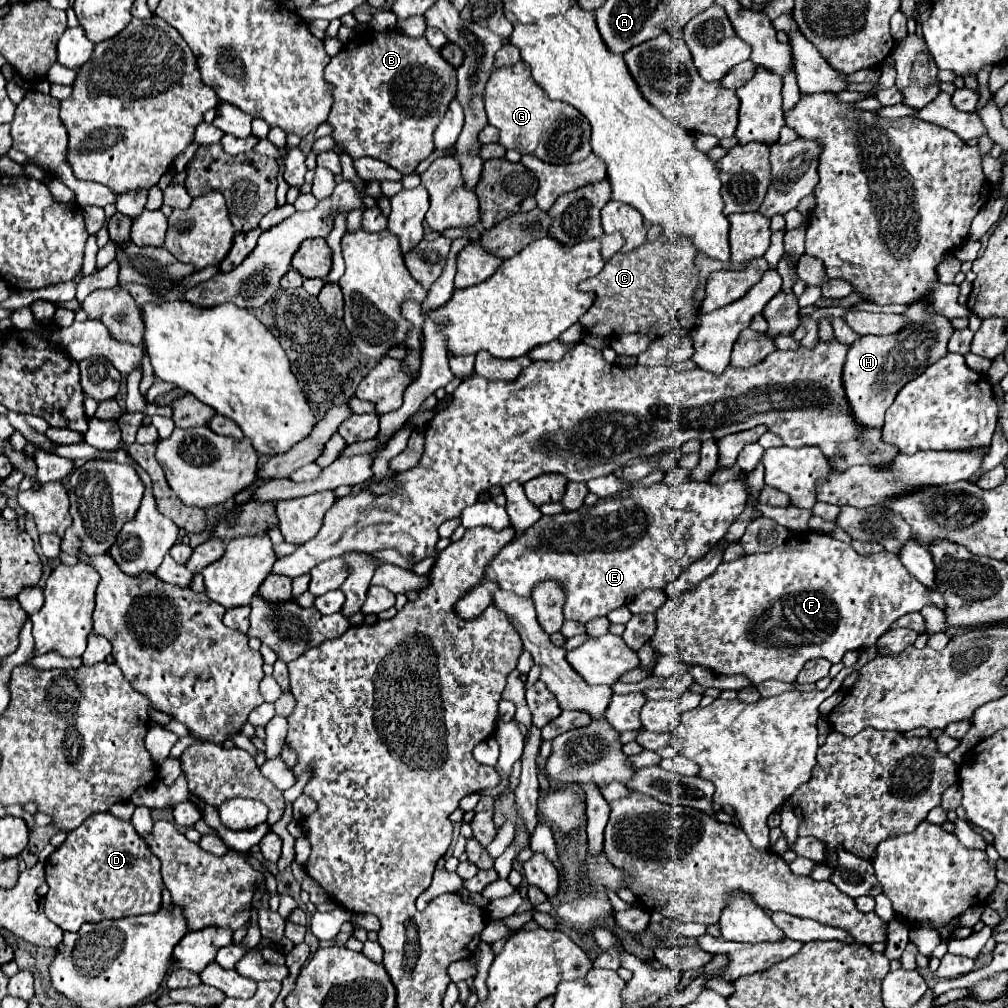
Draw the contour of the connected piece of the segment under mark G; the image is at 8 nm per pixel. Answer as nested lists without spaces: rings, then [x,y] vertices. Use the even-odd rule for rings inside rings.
[[[522,59],[492,73],[484,103],[488,123],[500,129],[500,143],[506,149],[516,149],[522,155],[536,155],[548,163],[580,163],[592,153],[588,119],[584,119],[576,107],[550,99],[536,85],[530,67]]]

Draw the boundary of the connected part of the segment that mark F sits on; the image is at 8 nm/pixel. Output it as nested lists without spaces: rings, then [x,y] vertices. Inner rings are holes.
[[[800,531],[768,553],[720,563],[714,575],[700,581],[692,591],[668,599],[656,611],[658,629],[650,641],[658,653],[672,655],[690,665],[702,665],[722,675],[744,675],[752,685],[768,679],[794,683],[806,661],[824,657],[830,663],[840,663],[844,653],[872,647],[896,619],[920,611],[928,603],[944,609],[942,595],[928,591],[928,587],[912,577],[902,567],[898,555],[888,551],[858,555],[850,543],[842,543],[832,535]]]

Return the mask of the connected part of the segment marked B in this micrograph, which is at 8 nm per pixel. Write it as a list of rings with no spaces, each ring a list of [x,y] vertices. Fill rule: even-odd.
[[[366,29],[350,39],[342,51],[330,59],[324,77],[334,85],[334,103],[328,123],[334,127],[332,137],[342,145],[352,159],[374,157],[400,173],[412,173],[420,161],[424,161],[432,151],[432,133],[444,117],[448,103],[456,97],[456,69],[446,63],[440,51],[432,49],[426,39],[412,39],[400,31],[376,33]]]

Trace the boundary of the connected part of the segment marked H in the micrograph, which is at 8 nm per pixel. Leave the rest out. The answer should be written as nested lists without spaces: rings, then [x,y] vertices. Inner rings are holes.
[[[910,303],[902,313],[908,319],[906,327],[896,331],[896,335],[864,335],[860,337],[848,351],[844,365],[844,387],[856,421],[868,427],[882,427],[884,413],[892,405],[898,389],[916,379],[924,367],[936,363],[936,359],[944,357],[948,339],[952,337],[952,321],[934,313],[928,303]],[[880,381],[886,381],[888,387],[882,387]]]

